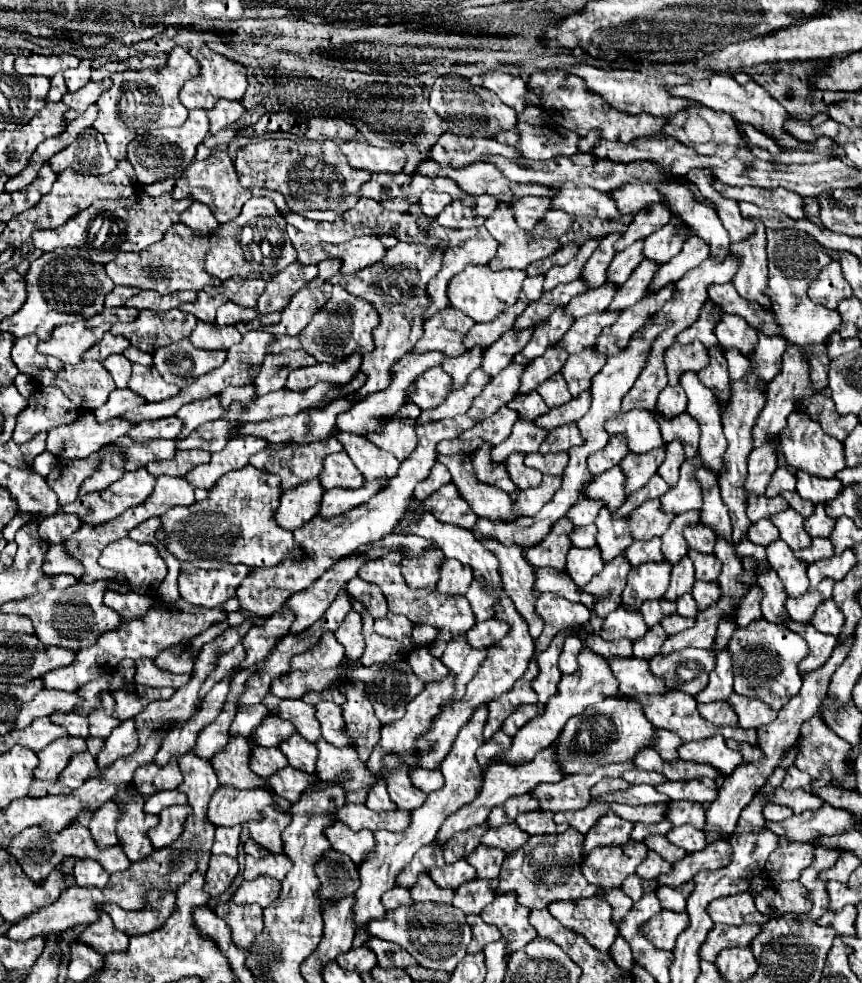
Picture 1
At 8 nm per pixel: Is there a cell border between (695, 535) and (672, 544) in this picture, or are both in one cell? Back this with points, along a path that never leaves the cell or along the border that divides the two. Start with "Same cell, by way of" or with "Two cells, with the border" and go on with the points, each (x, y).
Two cells, with the border (690, 550), (689, 544), (687, 543), (687, 540), (684, 536), (684, 530), (688, 528), (688, 526), (693, 526), (700, 522)

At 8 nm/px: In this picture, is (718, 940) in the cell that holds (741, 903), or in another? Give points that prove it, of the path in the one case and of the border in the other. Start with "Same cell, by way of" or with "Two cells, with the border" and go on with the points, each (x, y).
Two cells, with the border (716, 924), (734, 926), (744, 924), (761, 924), (763, 926)

